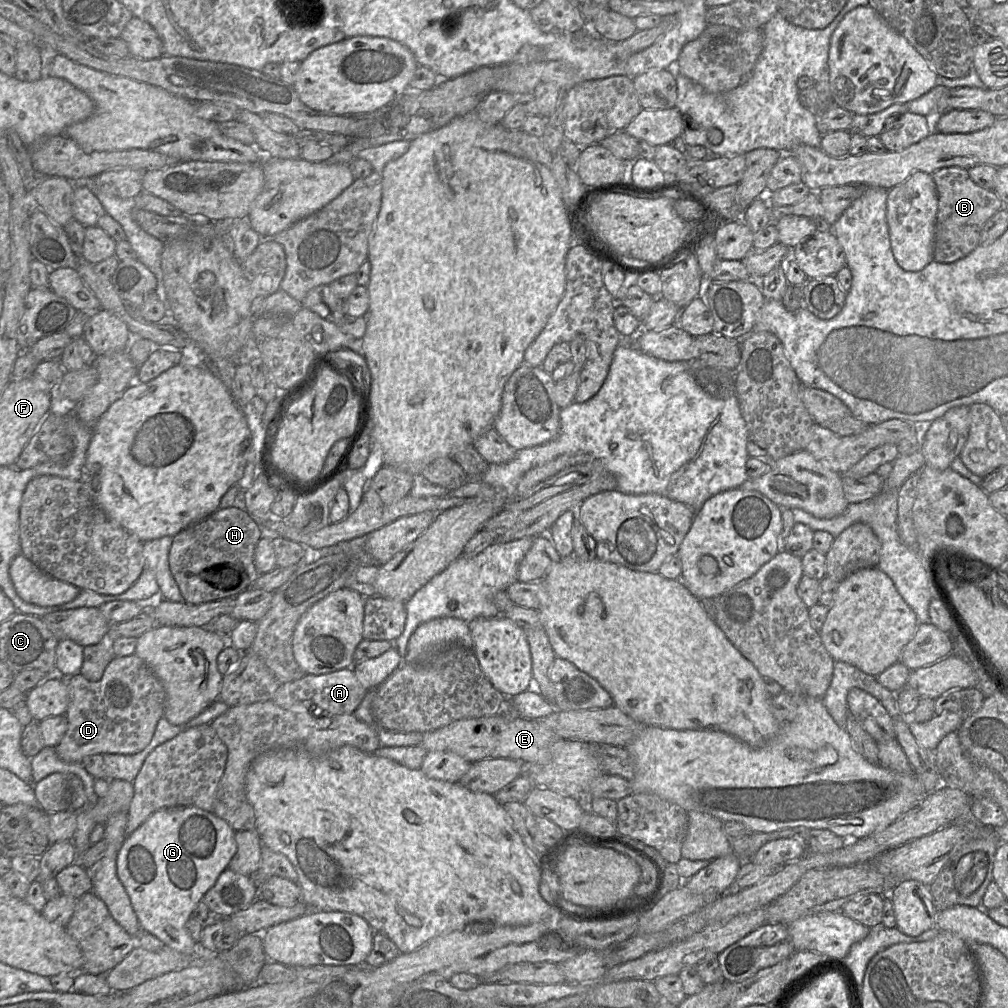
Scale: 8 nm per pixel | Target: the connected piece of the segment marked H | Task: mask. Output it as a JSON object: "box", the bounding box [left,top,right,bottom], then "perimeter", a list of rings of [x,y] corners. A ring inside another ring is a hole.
{"box":[168,507,261,605],"perimeter":[[[235,507],[218,509],[204,520],[176,534],[169,550],[168,561],[171,574],[179,587],[183,601],[187,604],[198,605],[234,597],[248,589],[251,583],[259,577],[254,564],[254,551],[260,538],[261,529],[249,513]],[[239,572],[244,572],[244,578],[235,583],[232,578],[235,578],[235,574]],[[227,574],[230,577],[228,581],[226,578],[219,578]]]}

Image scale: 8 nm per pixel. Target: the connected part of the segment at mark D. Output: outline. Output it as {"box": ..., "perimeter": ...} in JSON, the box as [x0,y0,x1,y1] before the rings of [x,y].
{"box":[54,654,164,763],"perimeter":[[[135,654],[114,657],[96,682],[73,675],[67,678],[67,688],[68,726],[54,748],[58,757],[68,763],[81,763],[84,757],[94,754],[136,754],[150,743],[157,722],[164,715],[164,687]]]}

